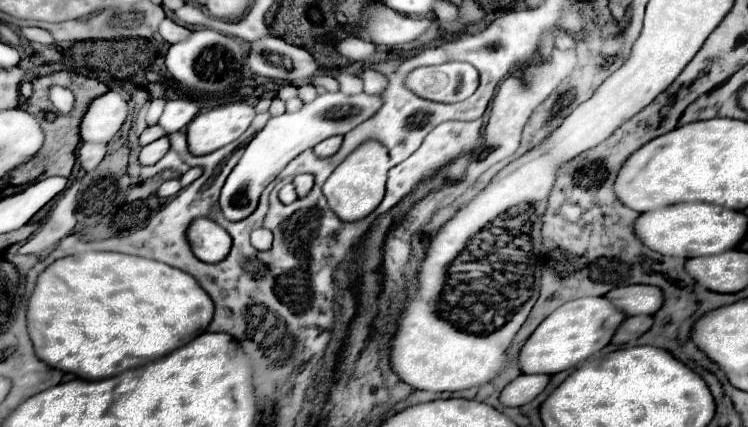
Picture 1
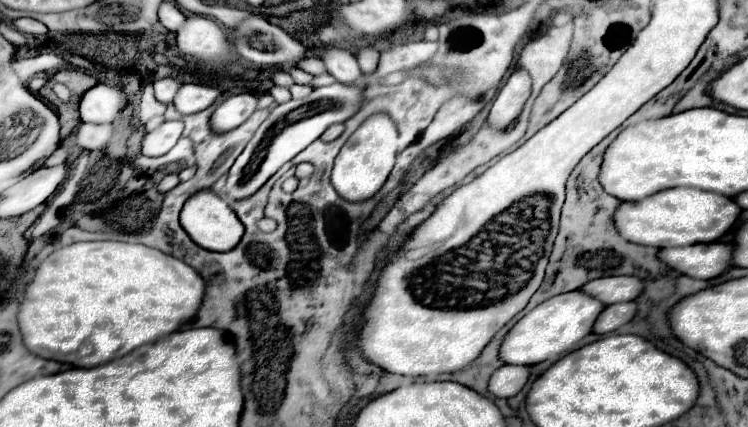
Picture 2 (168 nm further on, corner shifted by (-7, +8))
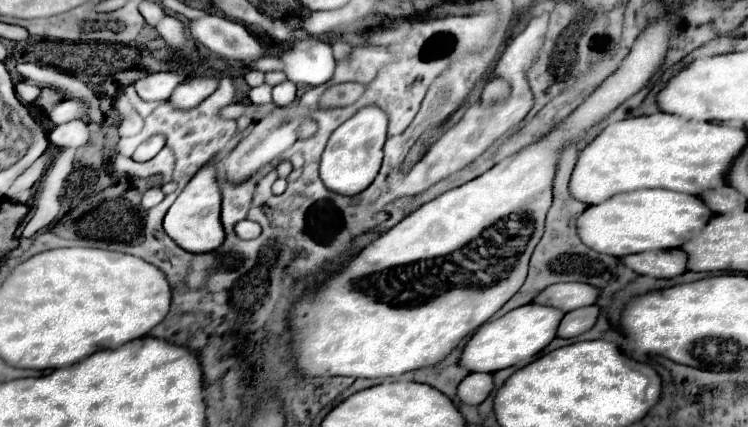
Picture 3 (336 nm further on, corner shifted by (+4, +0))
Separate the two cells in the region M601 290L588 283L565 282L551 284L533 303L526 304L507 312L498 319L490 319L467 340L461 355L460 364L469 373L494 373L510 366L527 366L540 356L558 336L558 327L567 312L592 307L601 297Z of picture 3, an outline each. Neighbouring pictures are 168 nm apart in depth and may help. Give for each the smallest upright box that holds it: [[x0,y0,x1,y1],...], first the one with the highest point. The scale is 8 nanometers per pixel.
[[533,282,601,312],[460,303,566,373]]

